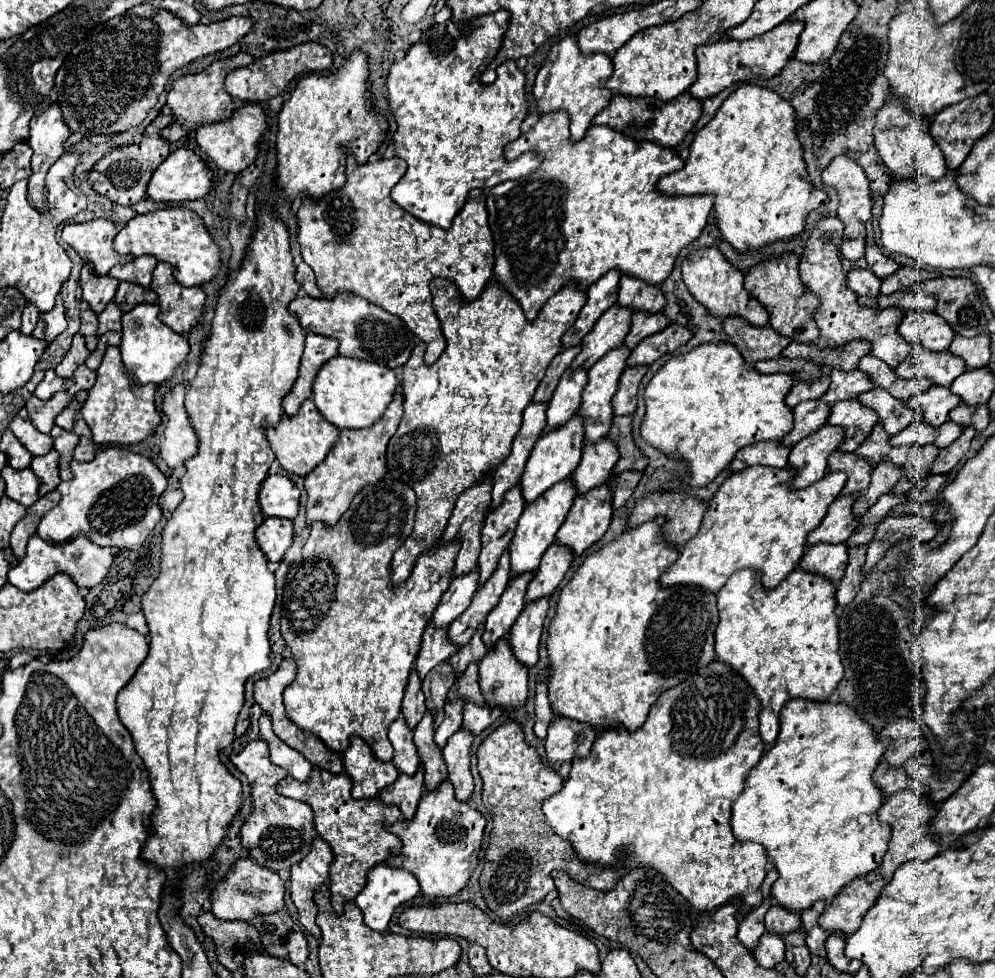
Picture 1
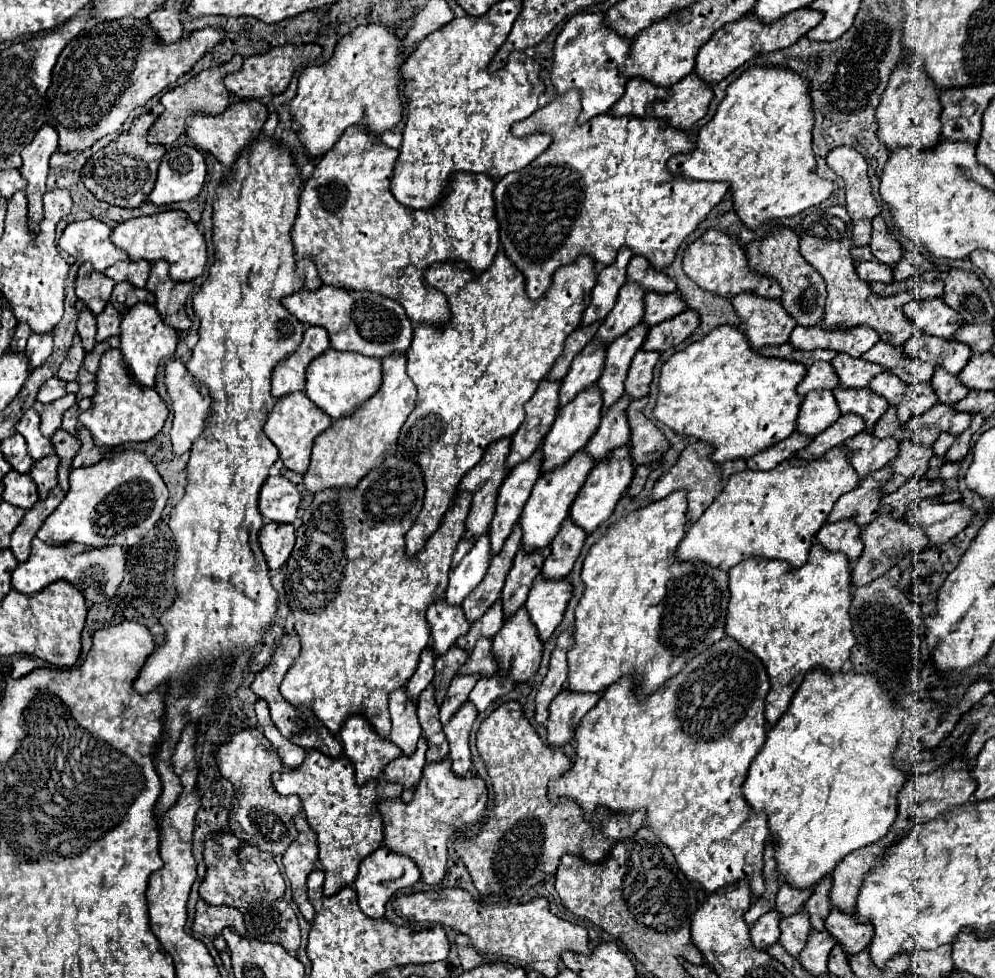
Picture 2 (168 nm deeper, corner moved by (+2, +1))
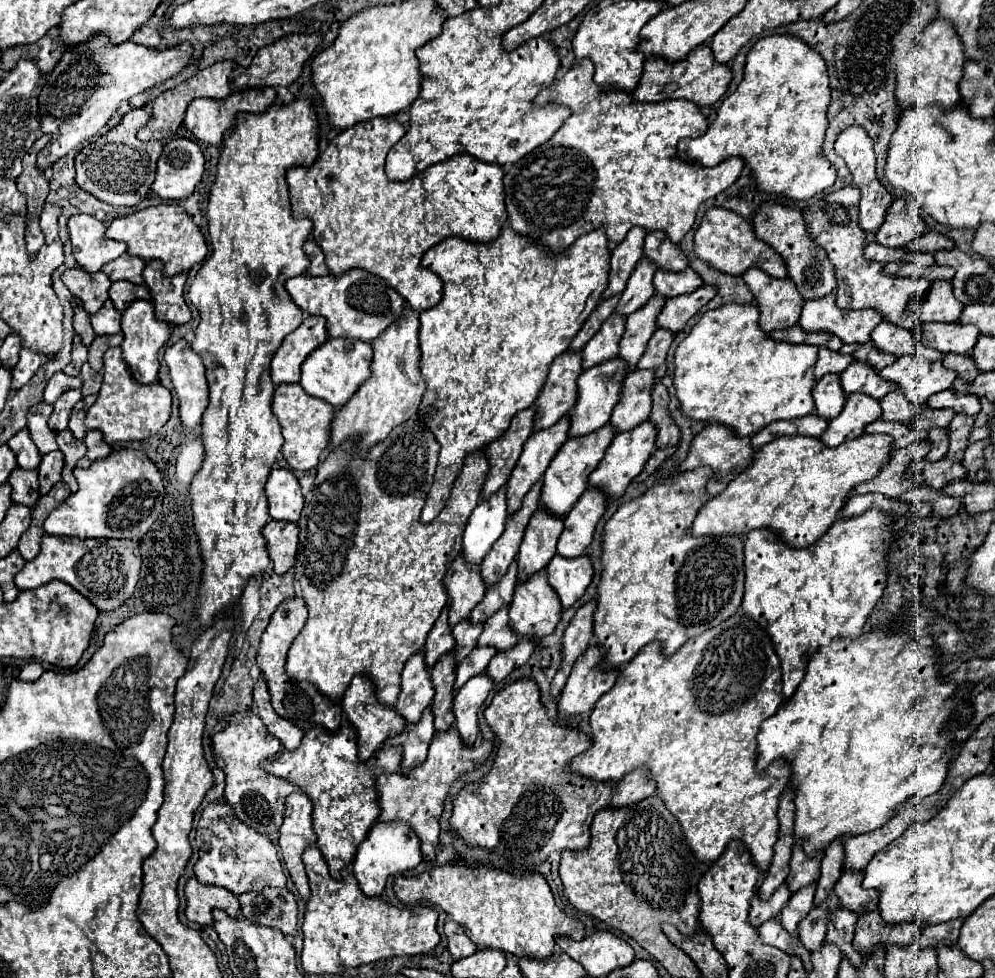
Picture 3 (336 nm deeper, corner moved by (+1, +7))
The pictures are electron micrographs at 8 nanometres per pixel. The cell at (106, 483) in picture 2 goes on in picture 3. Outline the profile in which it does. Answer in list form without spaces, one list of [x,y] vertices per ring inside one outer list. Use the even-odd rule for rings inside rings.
[[[136,449],[112,451],[88,469],[74,469],[78,491],[56,507],[44,521],[44,531],[58,537],[78,539],[130,539],[140,541],[162,513],[164,483],[158,467],[146,453]]]

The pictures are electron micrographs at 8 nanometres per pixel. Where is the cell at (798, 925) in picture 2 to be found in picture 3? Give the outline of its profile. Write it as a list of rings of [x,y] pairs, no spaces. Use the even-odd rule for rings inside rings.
[[[812,883],[810,887],[800,889],[798,893],[794,893],[788,901],[788,905],[782,909],[780,913],[780,923],[788,933],[796,933],[800,921],[810,913],[812,909],[812,901],[814,901],[814,891],[816,891],[816,883]]]

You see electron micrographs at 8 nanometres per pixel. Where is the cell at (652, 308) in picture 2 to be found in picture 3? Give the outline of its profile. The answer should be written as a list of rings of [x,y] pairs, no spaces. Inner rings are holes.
[[[692,269],[682,271],[682,275],[666,275],[664,271],[656,271],[656,275],[654,275],[656,293],[666,299],[692,293],[700,285],[702,285],[702,279]]]

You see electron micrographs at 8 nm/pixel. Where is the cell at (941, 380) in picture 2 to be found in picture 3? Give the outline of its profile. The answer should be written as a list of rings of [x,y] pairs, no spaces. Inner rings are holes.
[[[948,353],[948,355],[944,355],[942,363],[944,363],[944,367],[956,371],[964,383],[970,383],[970,379],[976,379],[976,375],[978,375],[970,355],[950,355]]]

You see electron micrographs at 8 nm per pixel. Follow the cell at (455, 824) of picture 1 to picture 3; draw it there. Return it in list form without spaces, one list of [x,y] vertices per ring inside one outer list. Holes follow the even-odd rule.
[[[454,729],[446,731],[446,735],[434,735],[434,741],[430,743],[430,749],[428,749],[428,757],[418,769],[410,771],[408,775],[392,773],[392,775],[378,777],[376,793],[378,793],[378,803],[382,807],[380,821],[408,823],[420,839],[420,849],[422,849],[424,859],[434,861],[438,835],[440,835],[438,821],[444,809],[446,795],[450,793],[450,787],[454,785],[456,779],[460,779],[466,773],[466,769],[474,769],[480,763],[484,763],[490,751],[492,751],[492,743],[482,741],[482,739],[478,739],[476,745],[472,747],[462,747],[462,739],[458,739],[458,733]]]

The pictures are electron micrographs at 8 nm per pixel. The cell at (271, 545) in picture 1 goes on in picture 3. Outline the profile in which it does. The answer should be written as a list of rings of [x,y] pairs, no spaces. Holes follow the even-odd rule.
[[[270,521],[262,535],[276,573],[286,573],[294,565],[296,547],[298,547],[298,525],[290,521]]]

